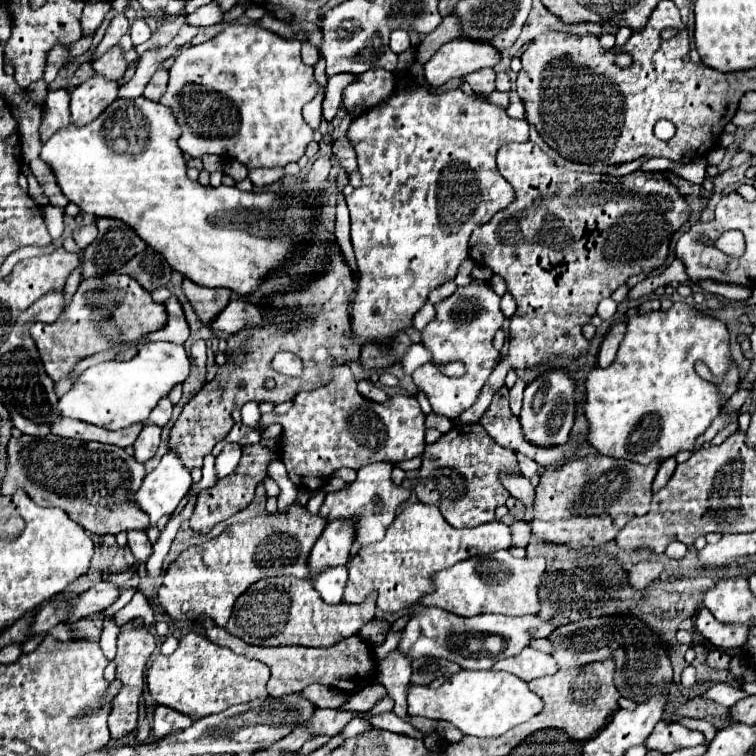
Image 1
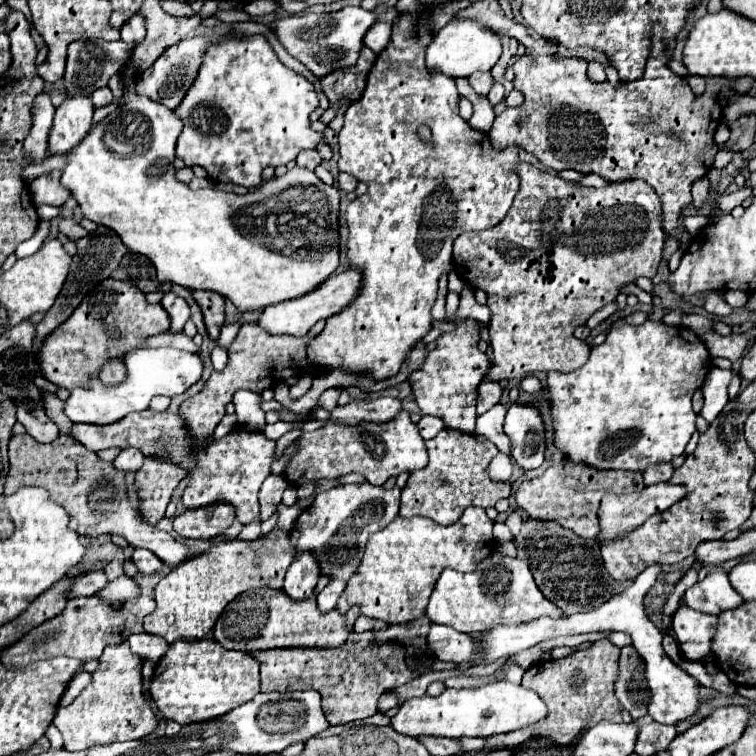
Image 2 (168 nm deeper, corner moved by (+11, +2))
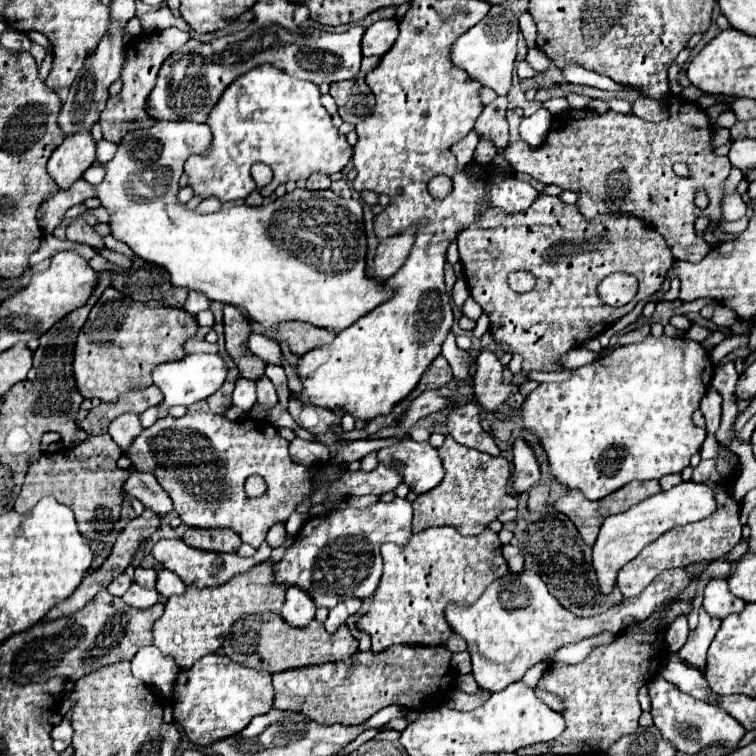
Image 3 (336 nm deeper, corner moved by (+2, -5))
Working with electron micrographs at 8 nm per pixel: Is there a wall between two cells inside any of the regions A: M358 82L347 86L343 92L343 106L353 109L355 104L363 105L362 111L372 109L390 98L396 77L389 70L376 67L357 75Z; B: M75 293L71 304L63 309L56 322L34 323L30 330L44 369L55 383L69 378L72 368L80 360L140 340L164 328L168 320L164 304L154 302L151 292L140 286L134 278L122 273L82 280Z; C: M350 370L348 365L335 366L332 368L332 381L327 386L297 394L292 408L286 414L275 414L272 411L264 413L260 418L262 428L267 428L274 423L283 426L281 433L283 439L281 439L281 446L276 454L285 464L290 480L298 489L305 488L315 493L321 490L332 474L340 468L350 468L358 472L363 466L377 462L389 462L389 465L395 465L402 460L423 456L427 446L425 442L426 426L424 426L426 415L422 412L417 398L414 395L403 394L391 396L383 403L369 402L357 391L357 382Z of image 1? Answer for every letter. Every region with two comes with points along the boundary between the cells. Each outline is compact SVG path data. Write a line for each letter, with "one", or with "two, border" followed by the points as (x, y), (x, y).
A: one
B: one
C: one

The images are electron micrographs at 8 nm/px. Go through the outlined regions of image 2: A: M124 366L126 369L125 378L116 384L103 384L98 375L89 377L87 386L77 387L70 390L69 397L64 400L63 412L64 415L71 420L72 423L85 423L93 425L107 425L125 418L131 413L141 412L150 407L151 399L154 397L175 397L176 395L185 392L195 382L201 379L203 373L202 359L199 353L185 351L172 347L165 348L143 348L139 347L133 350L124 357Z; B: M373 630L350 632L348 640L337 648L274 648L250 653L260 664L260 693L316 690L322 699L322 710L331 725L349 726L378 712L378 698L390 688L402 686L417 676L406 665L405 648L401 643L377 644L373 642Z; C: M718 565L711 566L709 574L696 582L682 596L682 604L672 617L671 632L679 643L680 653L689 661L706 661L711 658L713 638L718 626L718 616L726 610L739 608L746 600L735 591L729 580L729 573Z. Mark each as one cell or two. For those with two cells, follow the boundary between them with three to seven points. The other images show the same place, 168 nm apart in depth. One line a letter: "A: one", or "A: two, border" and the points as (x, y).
A: one
B: one
C: two, border (682, 603), (700, 611), (717, 617)

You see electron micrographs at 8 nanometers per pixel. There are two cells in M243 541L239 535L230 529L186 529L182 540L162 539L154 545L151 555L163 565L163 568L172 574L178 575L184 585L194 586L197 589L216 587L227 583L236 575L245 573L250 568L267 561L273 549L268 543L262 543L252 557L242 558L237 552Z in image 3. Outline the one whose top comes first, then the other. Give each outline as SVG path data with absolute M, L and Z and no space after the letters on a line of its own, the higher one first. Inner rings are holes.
M186 529L182 540L189 547L218 553L237 553L243 541L230 529Z
M179 538L162 539L155 544L151 555L163 565L163 568L172 572L172 574L178 575L178 578L182 579L184 585L194 586L197 589L223 585L227 581L236 578L236 575L245 573L250 568L267 561L273 551L268 543L264 542L252 557L242 558L237 553L202 551L202 549L189 547Z

